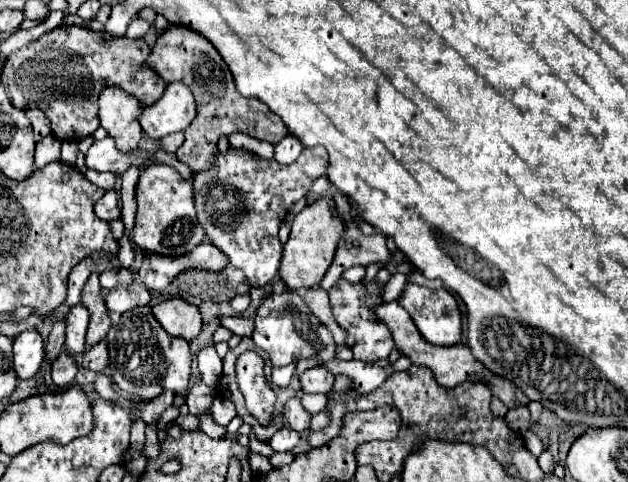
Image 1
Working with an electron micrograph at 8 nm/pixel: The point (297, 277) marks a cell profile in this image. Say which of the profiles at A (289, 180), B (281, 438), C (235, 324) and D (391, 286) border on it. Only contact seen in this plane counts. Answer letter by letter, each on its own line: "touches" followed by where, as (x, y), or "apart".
A: touches (280, 261)
B: apart
C: apart
D: apart

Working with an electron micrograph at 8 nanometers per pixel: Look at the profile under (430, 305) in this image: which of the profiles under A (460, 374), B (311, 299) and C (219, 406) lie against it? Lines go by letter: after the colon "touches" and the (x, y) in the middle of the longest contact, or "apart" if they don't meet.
A: touches (419, 330)
B: apart
C: apart

